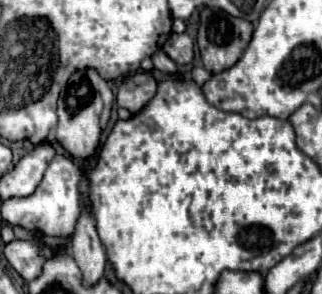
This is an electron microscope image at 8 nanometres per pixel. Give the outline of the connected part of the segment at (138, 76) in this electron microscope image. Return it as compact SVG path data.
M135 72L127 76L117 90L117 104L127 108L131 114L137 114L157 92L157 80L151 72Z

